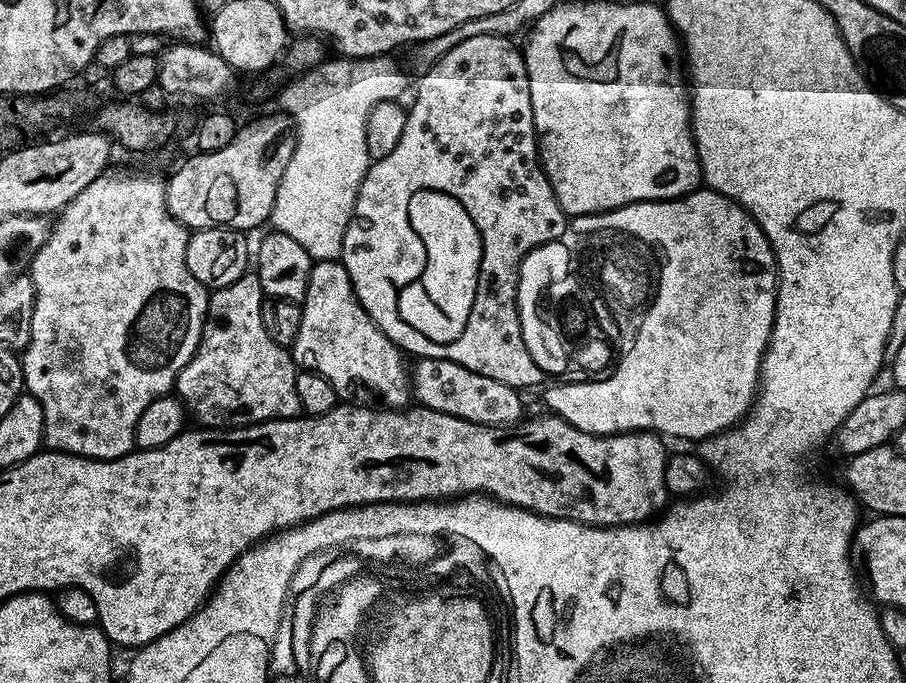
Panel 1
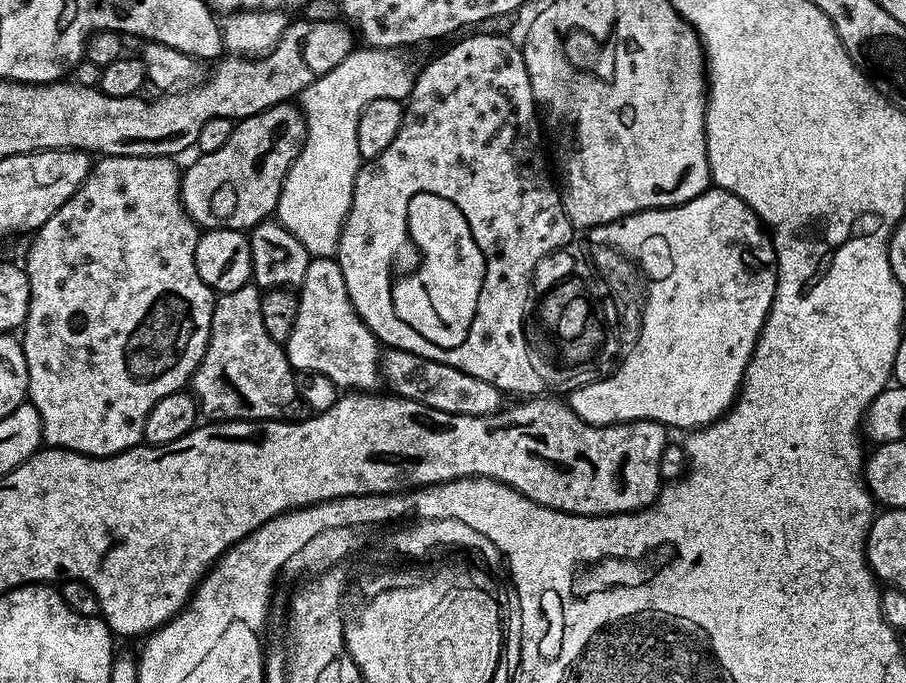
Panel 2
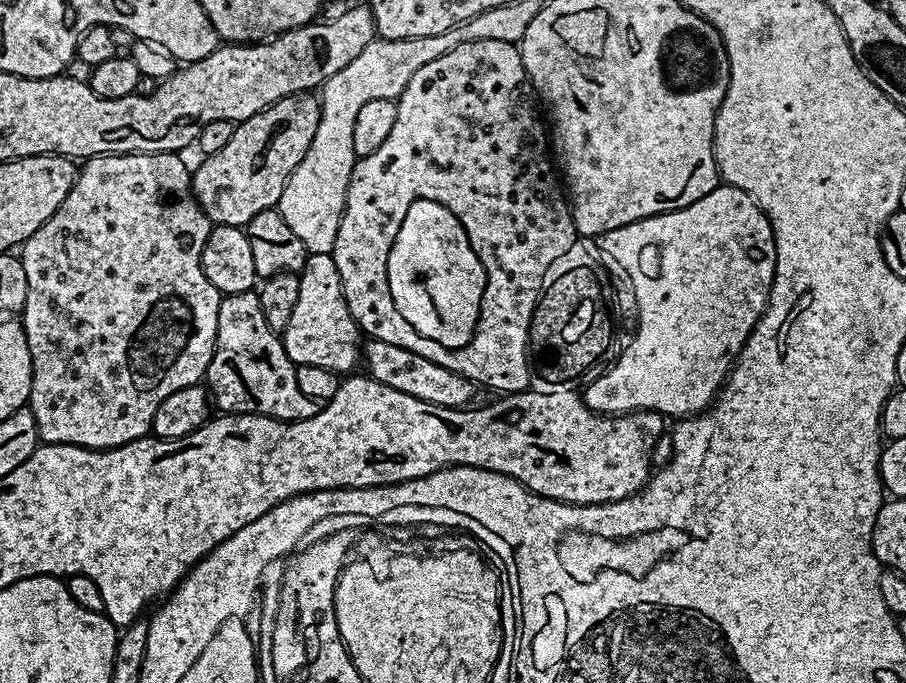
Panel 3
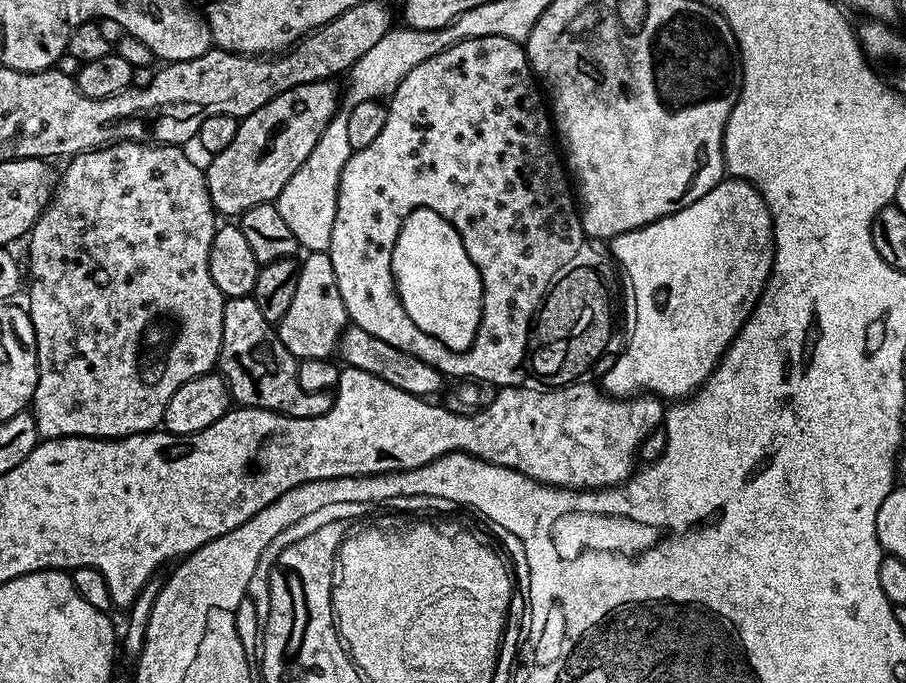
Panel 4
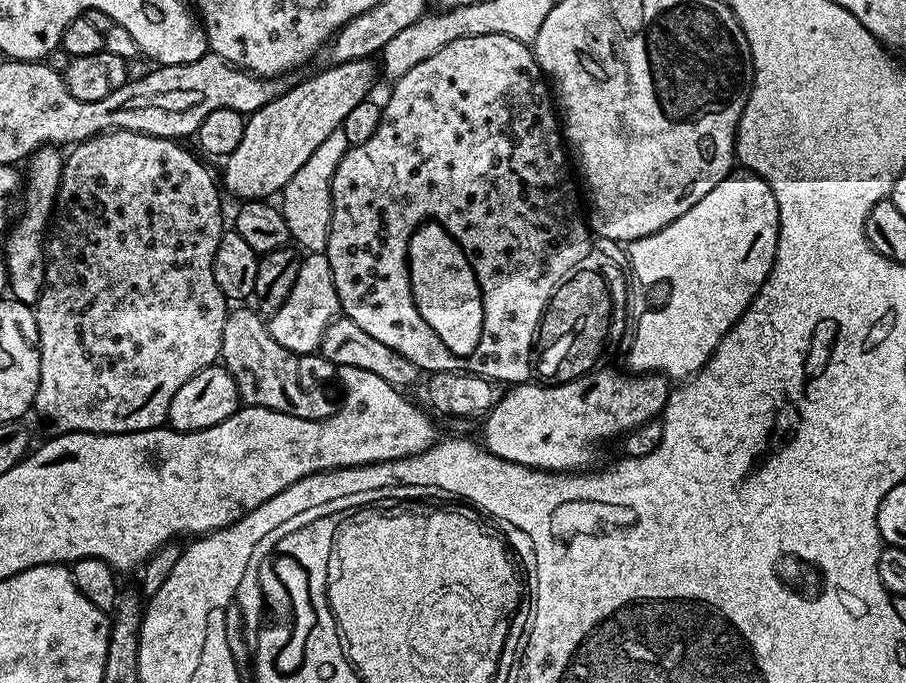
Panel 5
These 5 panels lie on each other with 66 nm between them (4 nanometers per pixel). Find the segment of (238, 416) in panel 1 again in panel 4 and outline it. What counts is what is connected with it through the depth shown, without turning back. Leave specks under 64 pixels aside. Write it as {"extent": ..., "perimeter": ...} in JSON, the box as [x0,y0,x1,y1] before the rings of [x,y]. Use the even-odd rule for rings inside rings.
{"extent":[219,295,333,418],"perimeter":[[[255,295],[233,296],[224,306],[224,341],[220,343],[219,375],[224,377],[231,399],[246,408],[264,408],[286,416],[310,418],[330,410],[333,397],[327,392],[306,394],[298,386],[298,361],[286,350],[277,329],[262,318]]]}

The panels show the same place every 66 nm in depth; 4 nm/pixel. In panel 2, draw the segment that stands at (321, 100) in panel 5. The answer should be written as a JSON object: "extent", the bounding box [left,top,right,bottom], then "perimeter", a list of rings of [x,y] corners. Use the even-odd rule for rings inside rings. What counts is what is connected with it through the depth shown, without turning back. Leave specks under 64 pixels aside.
{"extent":[180,103,306,230],"perimeter":[[[295,103],[275,104],[258,114],[248,116],[233,127],[230,142],[222,150],[214,150],[197,155],[197,160],[189,168],[183,169],[180,177],[180,201],[201,229],[239,228],[250,230],[275,213],[276,203],[284,185],[290,166],[298,158],[304,145],[306,126],[304,114]]]}

